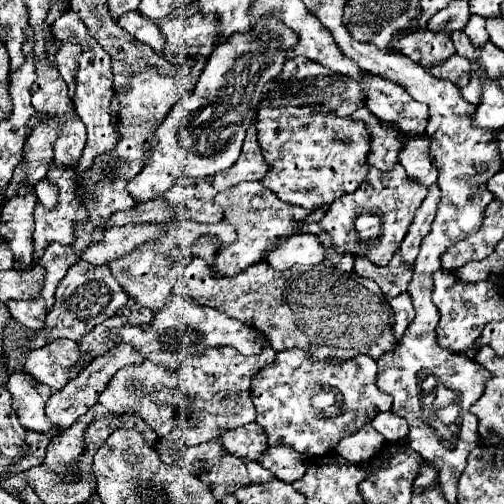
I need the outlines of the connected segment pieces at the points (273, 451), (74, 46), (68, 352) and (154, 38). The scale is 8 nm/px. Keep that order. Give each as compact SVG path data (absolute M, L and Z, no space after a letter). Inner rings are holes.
M270 446L260 456L264 468L268 468L276 478L284 482L294 482L302 478L306 468L313 463L313 459L305 454L296 454L292 446Z
M68 42L62 44L58 54L56 54L56 62L58 62L58 72L60 76L66 80L68 84L68 94L74 96L74 76L78 70L78 56L82 54L82 46L78 42Z
M54 340L44 348L26 352L22 368L38 382L48 384L54 392L60 390L68 380L72 380L76 372L80 372L80 368L74 368L78 356L80 350L74 340Z
M126 12L116 20L116 24L120 28L124 28L128 34L132 34L136 40L148 44L152 50L156 50L156 52L162 50L164 38L160 36L156 22L140 16L138 12Z

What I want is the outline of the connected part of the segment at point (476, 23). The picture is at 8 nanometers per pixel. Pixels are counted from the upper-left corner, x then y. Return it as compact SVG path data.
M472 14L464 32L472 38L474 46L482 46L484 42L488 42L488 34L484 34L484 18L478 14Z

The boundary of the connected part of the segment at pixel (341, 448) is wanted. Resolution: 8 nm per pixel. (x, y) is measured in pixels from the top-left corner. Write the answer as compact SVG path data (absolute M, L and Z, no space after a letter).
M370 424L362 426L356 434L344 438L338 446L336 452L340 456L344 456L350 462L366 462L368 458L372 458L380 448L384 446L384 438L380 438Z

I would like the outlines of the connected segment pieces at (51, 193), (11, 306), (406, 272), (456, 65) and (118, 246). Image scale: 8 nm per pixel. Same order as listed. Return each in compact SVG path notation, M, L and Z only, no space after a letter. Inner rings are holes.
M40 180L38 182L38 186L36 186L36 196L38 196L38 200L44 204L44 206L48 206L48 208L52 208L52 206L56 206L56 186L52 186L52 184L48 184L46 180Z
M8 300L6 302L10 314L24 326L32 330L40 330L44 326L44 300Z
M400 252L394 254L394 258L386 266L378 266L370 262L366 256L356 256L354 272L374 280L384 290L386 298L394 298L396 294L404 292L408 288L408 282L412 280L412 266L404 262Z
M452 54L448 60L426 68L426 72L430 72L430 74L436 76L436 78L450 80L454 86L462 88L462 86L468 84L468 80L470 80L470 70L472 70L472 68L474 68L474 64L470 64L466 58L462 58L462 56L458 56L458 54Z
M152 224L152 226L120 226L120 228L108 228L104 230L104 236L100 242L90 242L82 254L80 260L92 262L94 266L106 264L112 258L128 254L134 246L148 242L162 234L166 230L166 224Z

